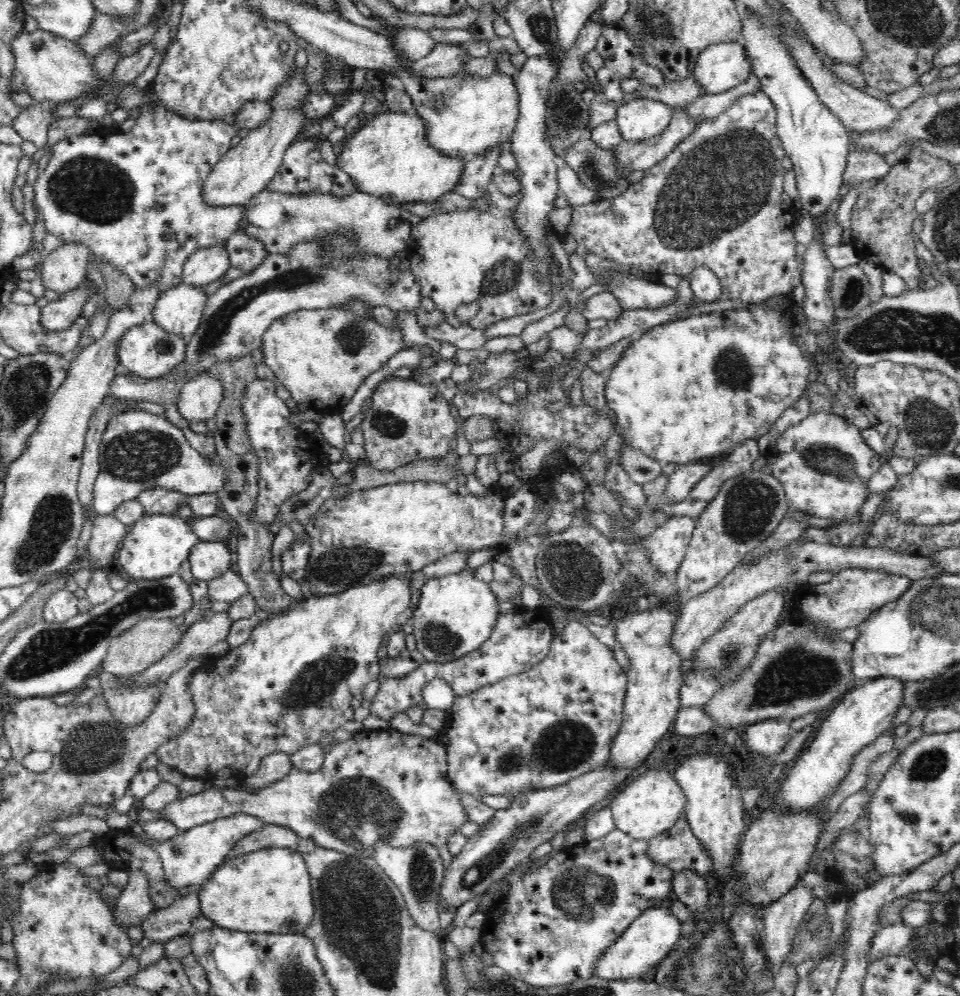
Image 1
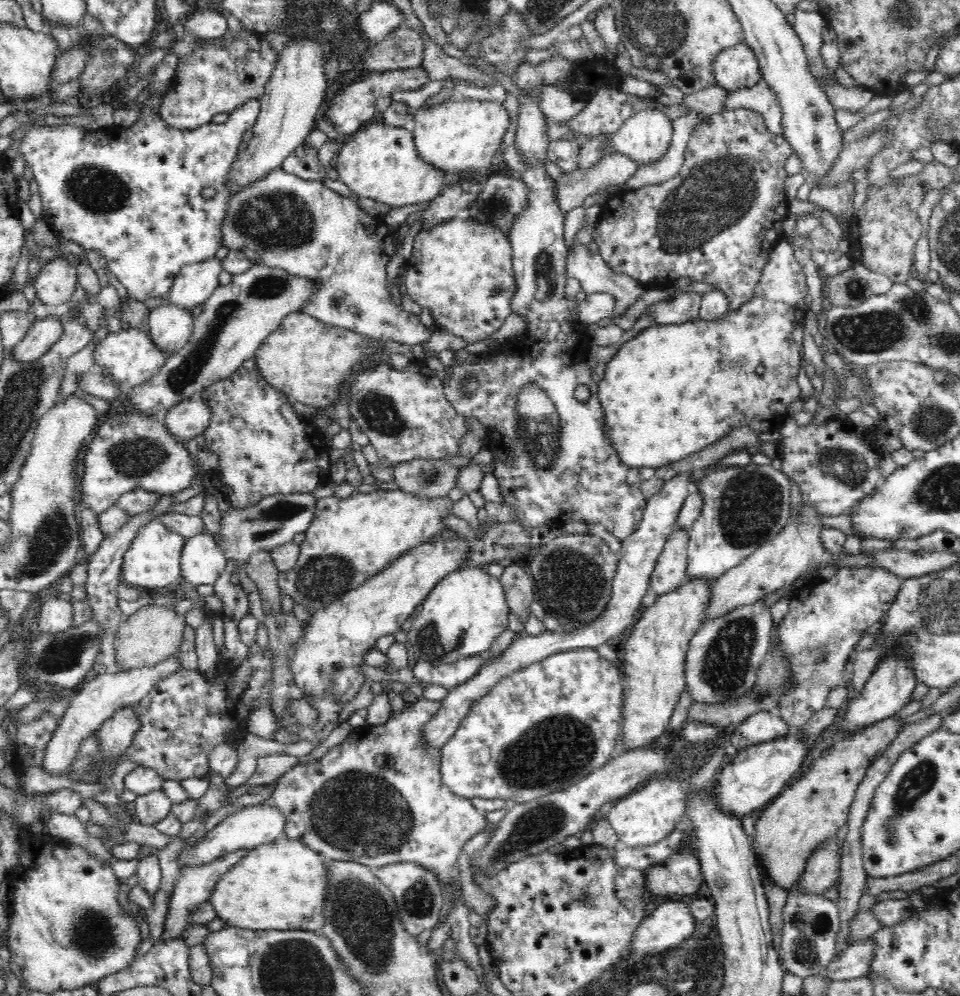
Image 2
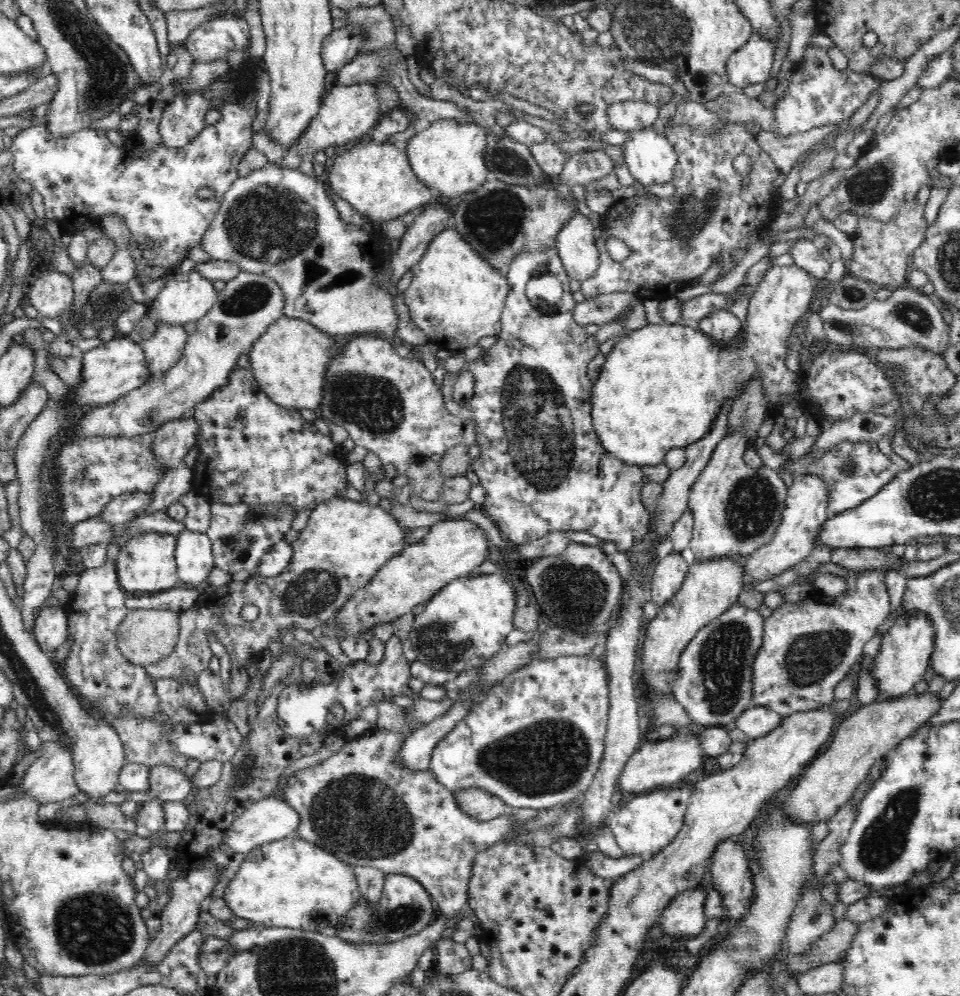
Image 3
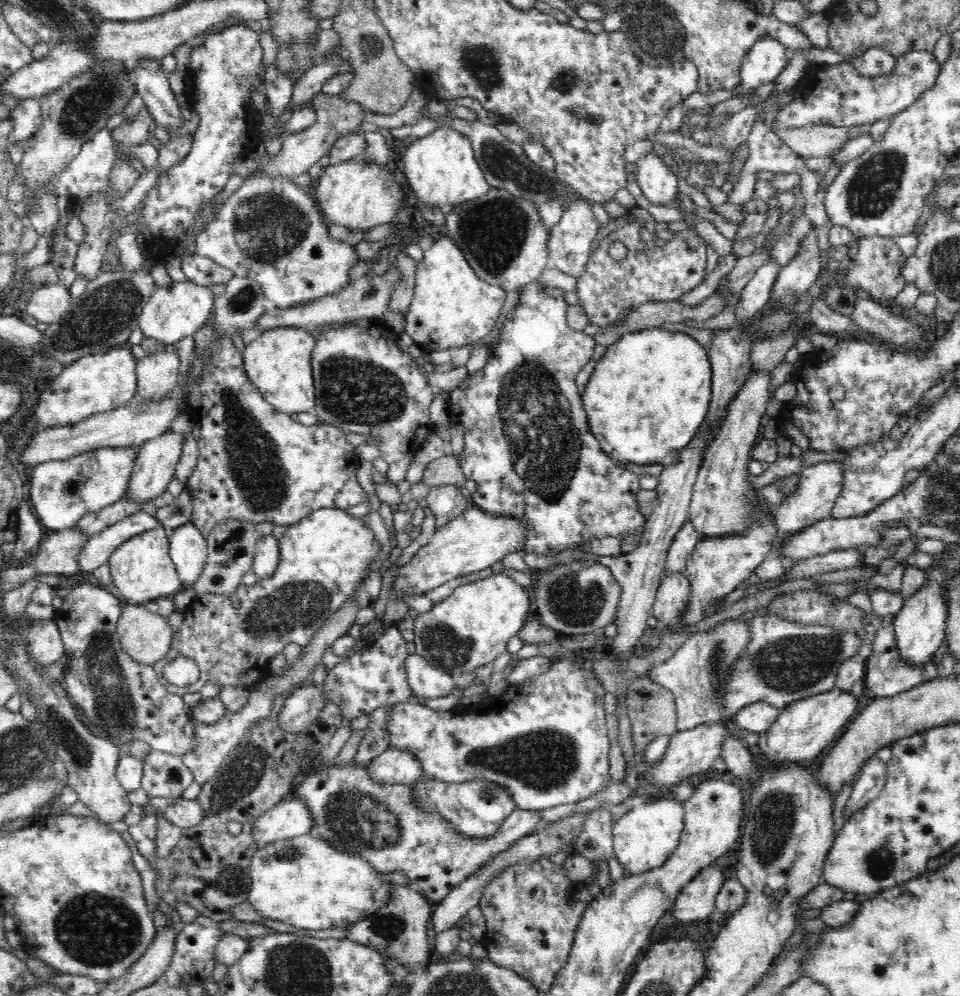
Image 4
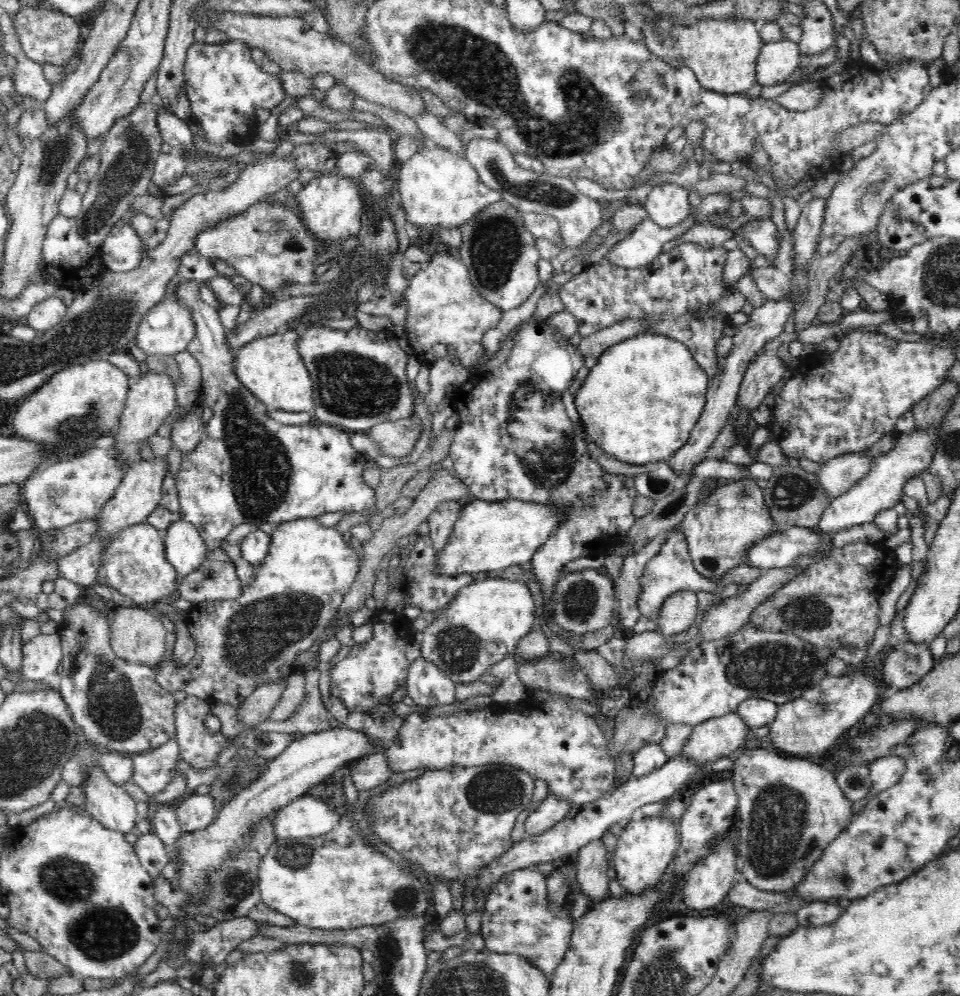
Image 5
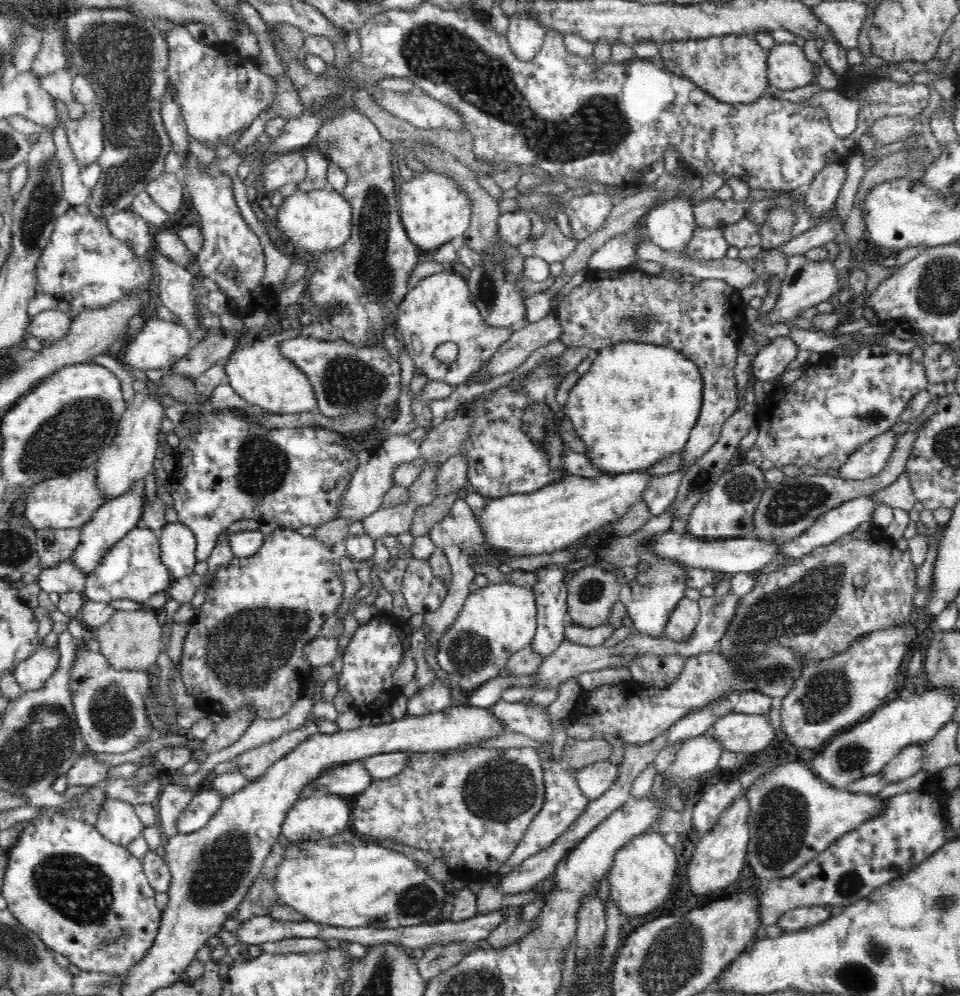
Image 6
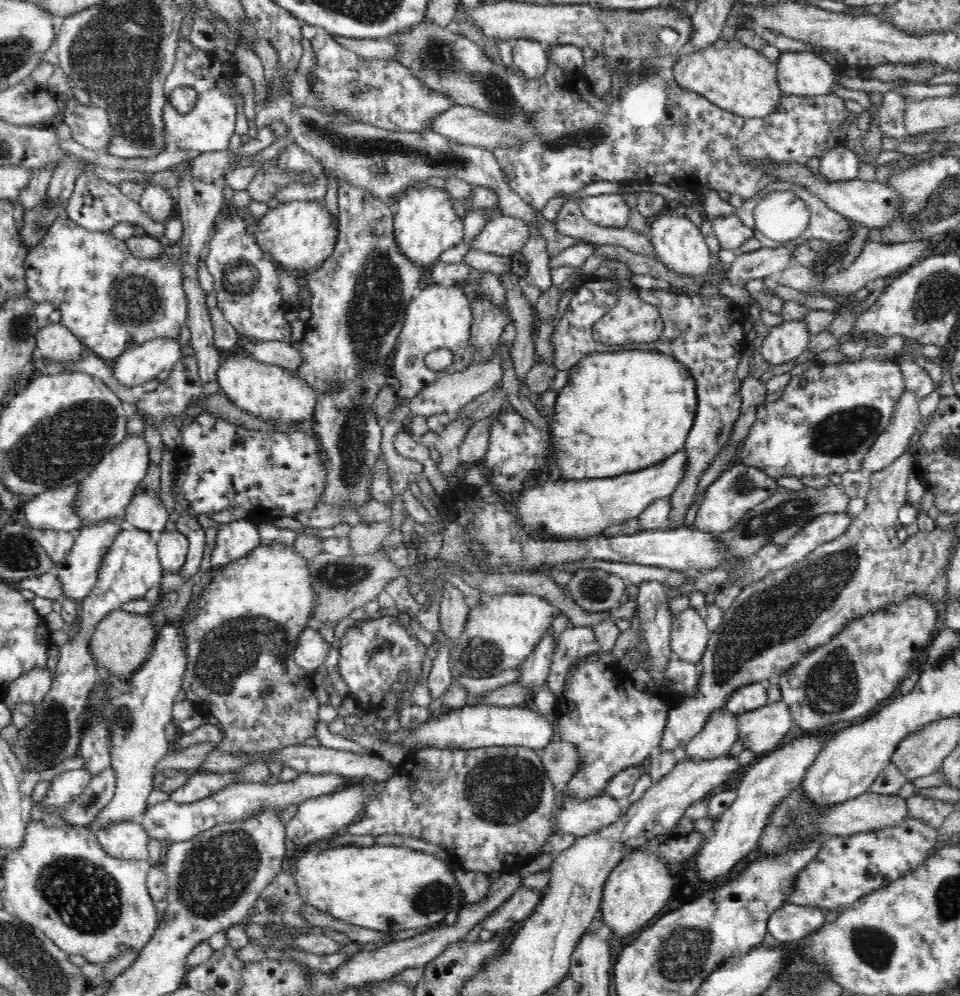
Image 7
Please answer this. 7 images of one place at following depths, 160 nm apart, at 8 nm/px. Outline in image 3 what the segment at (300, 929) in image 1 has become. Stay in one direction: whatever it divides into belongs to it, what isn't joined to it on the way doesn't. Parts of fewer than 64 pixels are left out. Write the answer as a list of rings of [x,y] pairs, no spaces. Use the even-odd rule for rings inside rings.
[[[297,832],[251,850],[226,892],[224,899],[233,914],[255,922],[258,927],[302,928],[318,933],[332,931],[338,920],[362,899],[354,866],[348,866],[331,852],[300,838]]]

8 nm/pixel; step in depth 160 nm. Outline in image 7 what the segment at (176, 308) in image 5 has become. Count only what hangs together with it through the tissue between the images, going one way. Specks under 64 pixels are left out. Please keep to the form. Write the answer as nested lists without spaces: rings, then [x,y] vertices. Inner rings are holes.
[[[152,339],[128,349],[122,356],[109,363],[111,376],[119,385],[131,390],[135,386],[142,386],[145,382],[154,380],[163,370],[172,370],[187,352],[187,349],[180,347],[178,339]]]

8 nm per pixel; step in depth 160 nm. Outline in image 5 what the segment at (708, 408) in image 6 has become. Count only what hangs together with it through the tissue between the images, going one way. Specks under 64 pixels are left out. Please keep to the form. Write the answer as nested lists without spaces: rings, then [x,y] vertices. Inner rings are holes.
[[[691,242],[678,243],[670,251],[660,254],[650,265],[642,268],[624,268],[602,259],[596,264],[586,265],[578,276],[560,286],[559,298],[563,302],[563,310],[574,316],[574,320],[578,323],[576,333],[582,338],[623,320],[644,319],[646,328],[640,333],[652,333],[676,339],[688,347],[694,360],[707,374],[707,393],[709,393],[720,358],[716,354],[718,340],[724,336],[724,328],[732,325],[728,314],[715,312],[715,304],[730,291],[729,286],[724,285],[722,277],[727,260],[728,256],[722,248],[708,251],[702,245]]]

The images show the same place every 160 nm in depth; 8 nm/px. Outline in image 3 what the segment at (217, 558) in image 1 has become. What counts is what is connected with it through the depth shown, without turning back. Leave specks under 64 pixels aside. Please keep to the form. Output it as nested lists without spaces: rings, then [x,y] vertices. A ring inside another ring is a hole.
[[[185,528],[176,541],[175,559],[179,580],[196,586],[202,584],[214,567],[209,537]]]

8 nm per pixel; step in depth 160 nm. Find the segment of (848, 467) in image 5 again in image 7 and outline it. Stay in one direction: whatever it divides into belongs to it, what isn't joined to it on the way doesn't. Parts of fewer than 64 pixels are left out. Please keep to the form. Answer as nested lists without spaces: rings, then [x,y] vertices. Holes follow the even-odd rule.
[[[904,388],[900,398],[894,402],[892,418],[886,430],[877,436],[870,454],[864,460],[863,473],[879,472],[895,462],[909,446],[920,423],[919,398],[909,388]]]

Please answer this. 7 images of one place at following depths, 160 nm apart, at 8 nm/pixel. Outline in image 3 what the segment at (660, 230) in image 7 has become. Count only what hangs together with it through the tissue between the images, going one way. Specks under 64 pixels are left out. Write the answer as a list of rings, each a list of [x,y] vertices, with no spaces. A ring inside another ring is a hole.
[[[652,127],[634,131],[631,137],[632,139],[623,146],[625,154],[624,163],[635,180],[644,188],[671,182],[677,165],[678,155],[669,139],[666,139],[664,135],[658,134]]]

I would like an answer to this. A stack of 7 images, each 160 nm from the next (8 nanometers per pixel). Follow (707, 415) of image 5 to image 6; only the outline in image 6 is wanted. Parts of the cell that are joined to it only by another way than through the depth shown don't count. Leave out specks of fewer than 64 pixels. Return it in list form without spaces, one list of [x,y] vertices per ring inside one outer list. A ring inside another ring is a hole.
[[[804,255],[792,256],[788,259],[786,278],[779,287],[780,292],[775,307],[763,318],[763,321],[783,323],[785,320],[790,321],[812,306],[818,306],[821,302],[833,301],[844,286],[834,263],[829,261],[813,262]]]

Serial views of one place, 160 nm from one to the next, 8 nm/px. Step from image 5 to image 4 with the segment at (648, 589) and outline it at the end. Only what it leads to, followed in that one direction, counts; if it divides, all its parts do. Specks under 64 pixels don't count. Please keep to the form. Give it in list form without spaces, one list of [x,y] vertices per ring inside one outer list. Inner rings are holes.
[[[689,520],[682,526],[682,530],[676,534],[676,538],[670,545],[666,562],[664,562],[664,570],[662,570],[663,578],[674,573],[685,574],[687,558],[699,540],[698,532]]]

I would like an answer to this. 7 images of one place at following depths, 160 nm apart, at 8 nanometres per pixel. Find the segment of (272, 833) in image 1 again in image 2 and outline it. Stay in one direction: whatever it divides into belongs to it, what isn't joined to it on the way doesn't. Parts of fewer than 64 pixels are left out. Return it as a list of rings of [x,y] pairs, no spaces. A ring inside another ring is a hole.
[[[249,850],[229,852],[208,862],[208,864],[186,864],[176,878],[173,892],[169,898],[168,910],[164,920],[164,933],[172,936],[172,939],[181,938],[191,924],[191,916],[194,911],[203,903],[209,900],[216,883],[224,876],[237,862],[240,862]]]

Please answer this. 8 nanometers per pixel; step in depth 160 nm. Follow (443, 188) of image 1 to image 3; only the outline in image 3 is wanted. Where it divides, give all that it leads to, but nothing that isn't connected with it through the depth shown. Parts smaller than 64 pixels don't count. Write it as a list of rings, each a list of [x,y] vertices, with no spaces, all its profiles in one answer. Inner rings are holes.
[[[366,140],[354,145],[343,155],[336,157],[326,171],[328,194],[334,194],[352,206],[367,222],[387,222],[404,216],[412,208],[429,206],[430,189],[414,175],[408,155],[396,150],[390,143]]]

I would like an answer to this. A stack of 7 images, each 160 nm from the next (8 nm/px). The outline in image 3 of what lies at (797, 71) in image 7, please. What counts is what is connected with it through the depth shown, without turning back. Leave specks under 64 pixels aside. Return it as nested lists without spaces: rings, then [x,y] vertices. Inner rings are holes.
[[[753,33],[750,42],[728,60],[727,77],[730,87],[744,89],[752,84],[765,83],[771,77],[776,50],[774,43]]]

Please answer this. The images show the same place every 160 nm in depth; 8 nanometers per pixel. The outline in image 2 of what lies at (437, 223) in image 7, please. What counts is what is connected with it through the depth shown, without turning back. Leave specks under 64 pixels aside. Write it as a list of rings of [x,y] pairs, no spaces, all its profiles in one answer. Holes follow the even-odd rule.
[[[453,97],[434,108],[420,108],[413,113],[416,122],[414,145],[424,163],[444,171],[444,174],[456,174],[459,178],[468,178],[481,170],[488,170],[497,160],[498,147],[510,126],[510,116],[503,104],[488,101],[465,101]]]

